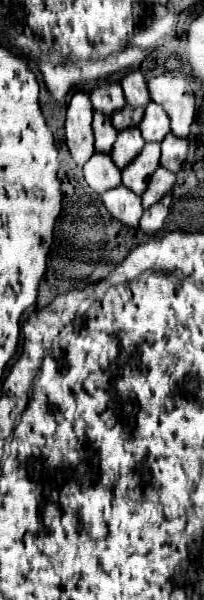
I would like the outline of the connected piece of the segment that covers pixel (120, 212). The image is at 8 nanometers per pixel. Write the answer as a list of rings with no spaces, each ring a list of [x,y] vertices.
[[[118,186],[110,192],[104,192],[102,196],[104,206],[108,208],[108,212],[122,224],[130,226],[130,228],[138,228],[140,216],[144,212],[142,208],[142,200],[138,194],[130,192],[130,188],[126,186]]]

